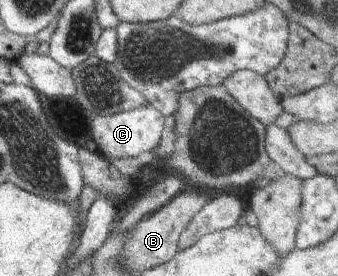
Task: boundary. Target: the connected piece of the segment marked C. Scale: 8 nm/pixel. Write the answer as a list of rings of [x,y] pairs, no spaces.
[[[150,104],[133,110],[127,110],[119,114],[98,116],[91,121],[93,141],[97,144],[97,152],[108,160],[137,157],[142,153],[153,152],[159,145],[165,117]]]

